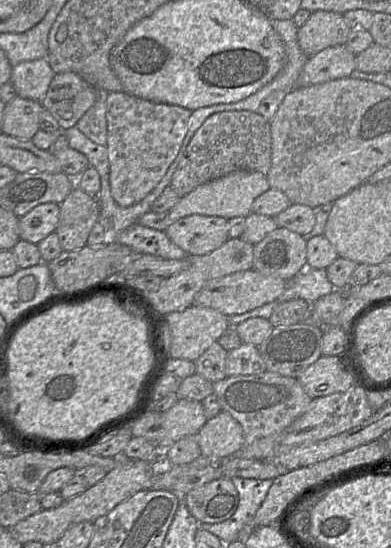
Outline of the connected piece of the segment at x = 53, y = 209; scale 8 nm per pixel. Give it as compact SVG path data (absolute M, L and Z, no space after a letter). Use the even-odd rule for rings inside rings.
M54 202L40 204L19 218L20 239L38 244L56 231L60 205Z

